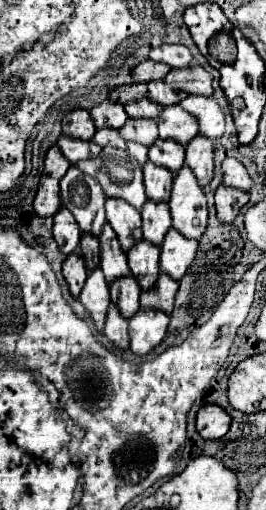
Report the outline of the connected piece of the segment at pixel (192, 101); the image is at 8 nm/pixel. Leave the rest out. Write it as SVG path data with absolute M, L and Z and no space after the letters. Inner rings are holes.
M187 95L179 105L199 119L199 133L201 135L205 135L213 141L221 139L221 135L225 131L225 117L223 117L215 97Z

